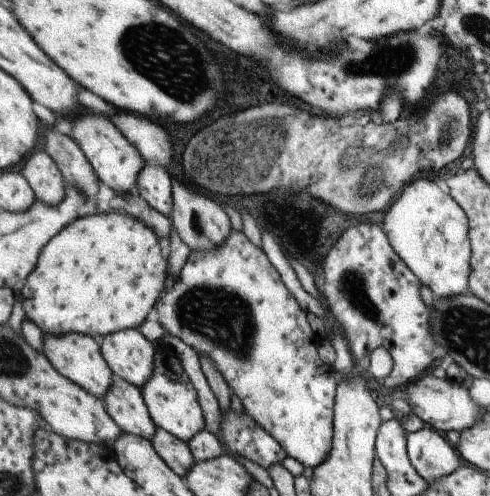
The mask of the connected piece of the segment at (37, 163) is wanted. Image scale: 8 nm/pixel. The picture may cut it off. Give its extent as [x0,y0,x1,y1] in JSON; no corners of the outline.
[22,150,65,204]

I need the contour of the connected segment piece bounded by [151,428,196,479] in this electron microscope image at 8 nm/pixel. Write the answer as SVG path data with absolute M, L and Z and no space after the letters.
M158 428L155 438L151 441L155 451L163 458L163 461L180 477L186 479L191 474L195 466L194 453L191 452L190 445L178 436L173 436Z

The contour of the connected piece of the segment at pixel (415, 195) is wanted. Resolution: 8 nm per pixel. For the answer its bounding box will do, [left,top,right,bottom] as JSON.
[380,180,471,299]

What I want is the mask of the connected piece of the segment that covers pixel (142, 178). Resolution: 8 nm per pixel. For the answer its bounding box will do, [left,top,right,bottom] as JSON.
[137,166,174,218]

